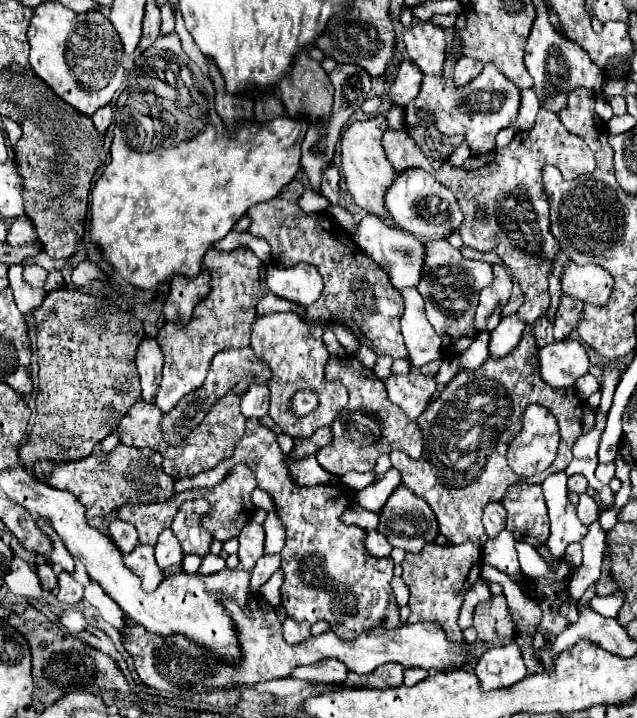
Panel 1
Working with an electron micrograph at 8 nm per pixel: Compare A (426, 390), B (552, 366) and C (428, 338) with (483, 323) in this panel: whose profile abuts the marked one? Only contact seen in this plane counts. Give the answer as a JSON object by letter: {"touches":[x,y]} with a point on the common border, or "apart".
{"A":"apart","B":"apart","C":"apart"}

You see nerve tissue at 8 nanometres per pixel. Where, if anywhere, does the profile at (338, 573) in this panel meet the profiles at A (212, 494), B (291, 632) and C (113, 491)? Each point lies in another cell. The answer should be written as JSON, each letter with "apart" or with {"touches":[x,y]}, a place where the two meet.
{"A":{"touches":[231,468]},"B":{"touches":[299,620]},"C":{"touches":[172,487]}}

